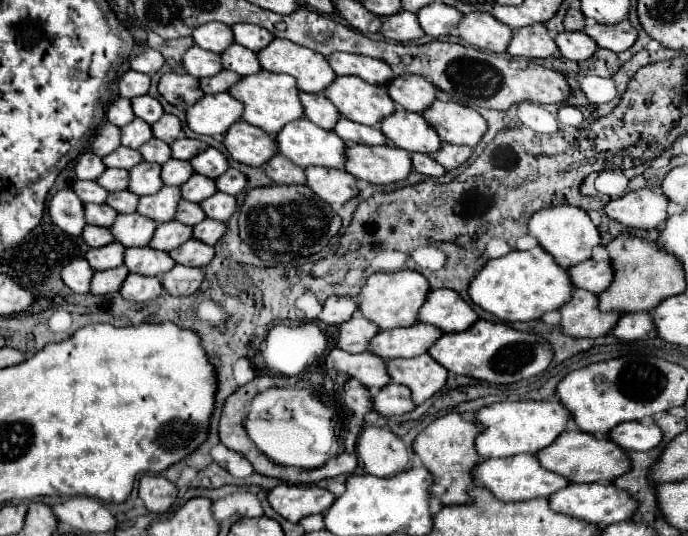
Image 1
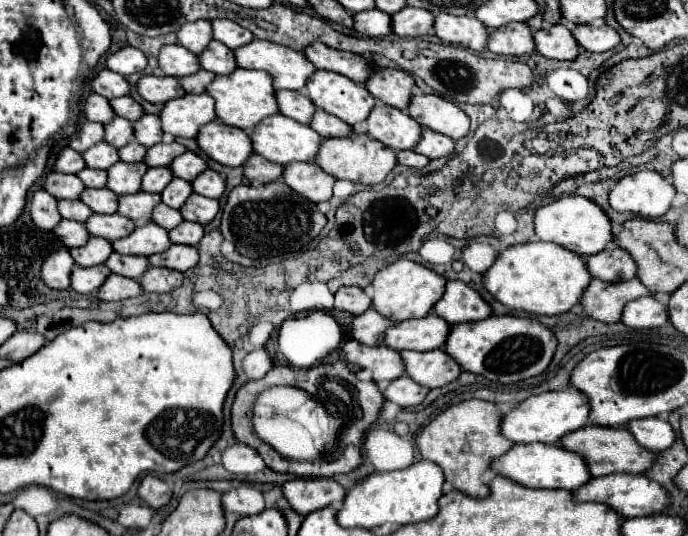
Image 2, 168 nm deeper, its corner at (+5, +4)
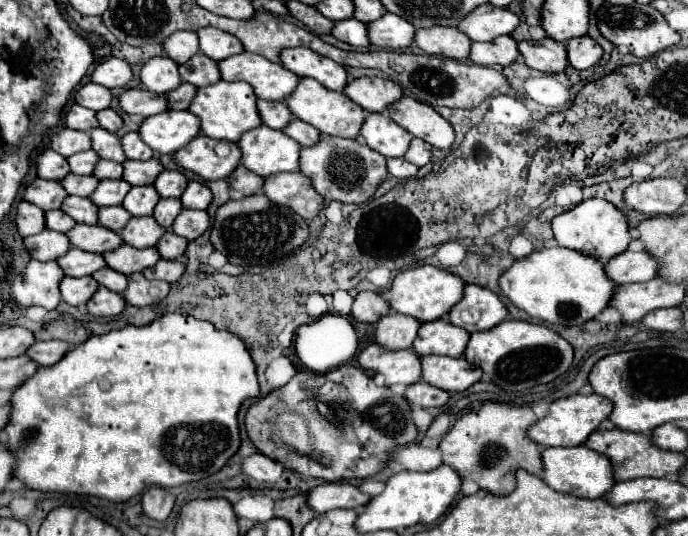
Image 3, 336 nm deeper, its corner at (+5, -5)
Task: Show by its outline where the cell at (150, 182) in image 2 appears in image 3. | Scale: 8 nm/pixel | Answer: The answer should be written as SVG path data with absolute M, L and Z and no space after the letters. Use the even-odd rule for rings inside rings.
M148 185L148 187L132 187L128 191L128 195L124 197L122 207L132 217L144 217L144 215L152 215L158 199L160 197L156 195L156 191L154 191L152 185Z

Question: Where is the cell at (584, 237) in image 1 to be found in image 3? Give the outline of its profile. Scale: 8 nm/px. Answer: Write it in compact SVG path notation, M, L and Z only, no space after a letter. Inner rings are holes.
M586 199L574 209L554 217L552 231L554 231L554 239L558 241L558 245L598 257L600 261L608 261L624 253L628 249L628 243L632 241L628 215L604 199Z

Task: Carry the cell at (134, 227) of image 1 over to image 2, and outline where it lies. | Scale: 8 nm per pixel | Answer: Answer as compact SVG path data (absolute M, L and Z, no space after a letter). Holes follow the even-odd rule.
M92 214L92 218L88 218L88 222L86 222L86 230L92 236L100 236L110 242L126 238L128 234L132 234L134 228L136 228L136 224L130 218L124 218L120 214L110 214L110 216Z

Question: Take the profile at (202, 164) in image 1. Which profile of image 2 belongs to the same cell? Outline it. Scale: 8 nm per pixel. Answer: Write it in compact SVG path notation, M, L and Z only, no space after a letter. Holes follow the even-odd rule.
M184 152L182 156L178 156L178 158L172 160L170 168L172 168L174 176L192 182L194 178L198 178L198 176L208 168L208 164L206 164L206 160L200 158L198 154L194 154L194 152Z

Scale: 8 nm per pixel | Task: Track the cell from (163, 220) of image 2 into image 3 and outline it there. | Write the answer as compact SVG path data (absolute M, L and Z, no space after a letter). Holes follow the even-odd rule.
M132 217L126 227L120 231L120 237L126 245L136 247L136 249L144 249L144 247L154 247L160 239L160 235L164 235L166 231L152 219L152 217Z

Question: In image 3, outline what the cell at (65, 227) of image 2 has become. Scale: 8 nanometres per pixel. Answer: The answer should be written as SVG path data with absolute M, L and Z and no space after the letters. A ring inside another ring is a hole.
M44 229L38 235L26 237L24 247L28 249L32 259L36 259L36 261L52 261L52 259L58 259L60 255L64 255L70 249L70 243L68 243L68 237L64 233Z

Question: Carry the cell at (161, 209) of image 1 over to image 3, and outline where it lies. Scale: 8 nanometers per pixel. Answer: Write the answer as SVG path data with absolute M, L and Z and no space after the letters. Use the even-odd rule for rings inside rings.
M100 207L98 209L98 225L108 227L110 231L120 233L120 227L124 227L124 223L128 223L130 215L126 211L122 211L122 207Z

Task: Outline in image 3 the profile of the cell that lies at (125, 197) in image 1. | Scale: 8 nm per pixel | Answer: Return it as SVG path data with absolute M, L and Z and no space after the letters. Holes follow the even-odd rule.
M66 197L62 207L66 215L72 215L76 223L86 223L86 225L96 225L96 211L98 207L90 199L80 199L80 197Z

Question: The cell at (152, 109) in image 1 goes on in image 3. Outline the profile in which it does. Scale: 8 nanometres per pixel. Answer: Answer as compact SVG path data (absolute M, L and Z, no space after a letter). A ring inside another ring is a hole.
M104 109L104 111L98 111L96 113L96 119L98 119L98 125L110 133L116 133L120 127L122 127L122 119L116 111L112 109Z

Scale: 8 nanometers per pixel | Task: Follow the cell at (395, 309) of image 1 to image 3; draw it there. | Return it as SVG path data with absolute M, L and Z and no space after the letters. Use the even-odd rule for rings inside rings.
M420 265L414 269L406 269L400 271L390 287L388 293L388 301L392 311L396 313L404 313L404 315L412 315L416 319L420 319L420 323L426 321L436 321L440 317L446 317L450 313L450 309L462 301L464 297L464 281L444 269L438 269L434 265Z

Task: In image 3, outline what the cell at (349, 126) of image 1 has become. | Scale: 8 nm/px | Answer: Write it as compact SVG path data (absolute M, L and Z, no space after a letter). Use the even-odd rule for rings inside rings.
M292 119L292 123L284 127L284 133L292 137L296 143L300 143L302 147L310 147L320 137L320 133L314 127L308 127L308 123L300 123L300 119Z

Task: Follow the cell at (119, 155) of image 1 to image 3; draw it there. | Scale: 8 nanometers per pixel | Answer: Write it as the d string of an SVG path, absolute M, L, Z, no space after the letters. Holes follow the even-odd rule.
M90 149L90 151L70 155L66 161L70 165L70 173L74 173L74 175L92 175L92 167L98 163L98 159L100 157Z

